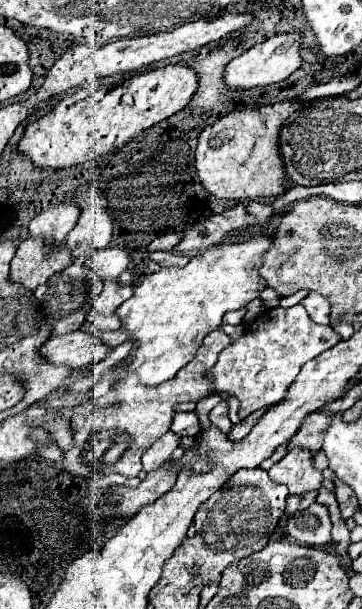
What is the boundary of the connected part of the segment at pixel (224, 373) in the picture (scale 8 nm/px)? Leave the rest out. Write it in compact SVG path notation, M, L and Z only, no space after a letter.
M302 304L292 308L278 306L265 311L257 319L248 325L240 340L220 352L214 366L216 373L211 373L212 384L209 386L212 392L234 394L240 400L238 416L242 420L256 410L280 402L300 368L342 340L332 326L312 322Z

